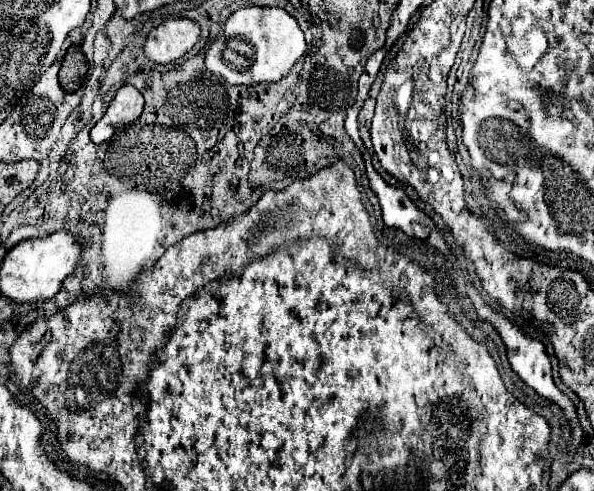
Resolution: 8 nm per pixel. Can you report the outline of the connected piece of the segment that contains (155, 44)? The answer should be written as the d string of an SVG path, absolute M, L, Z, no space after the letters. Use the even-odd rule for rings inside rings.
M186 18L166 20L148 34L144 52L156 64L180 60L200 40L200 26Z

